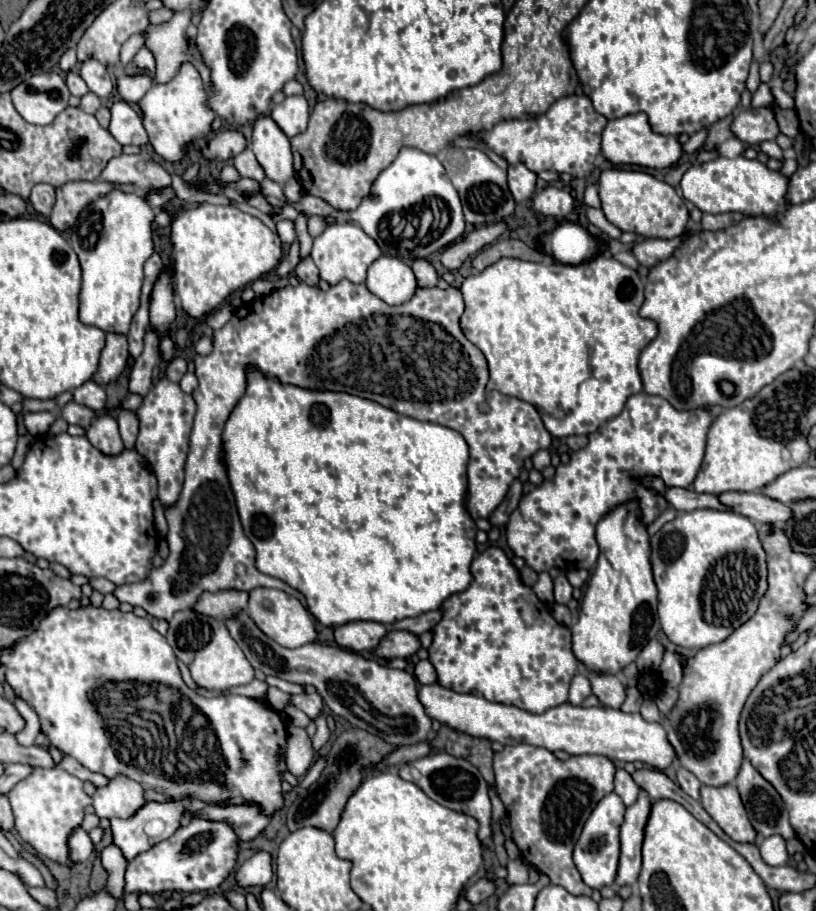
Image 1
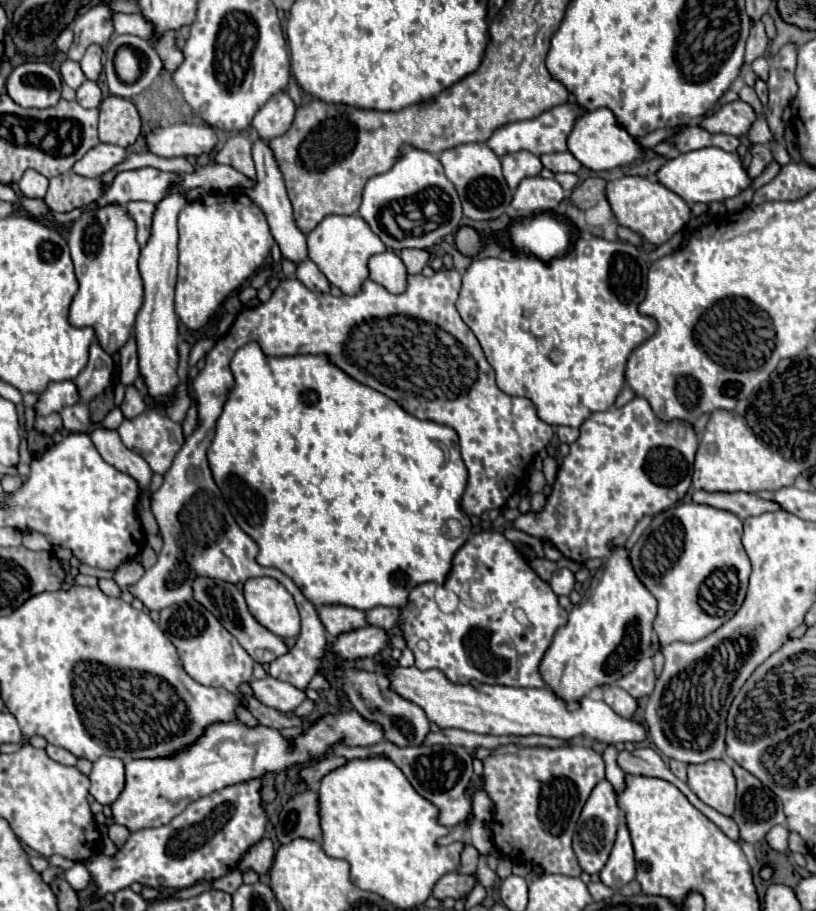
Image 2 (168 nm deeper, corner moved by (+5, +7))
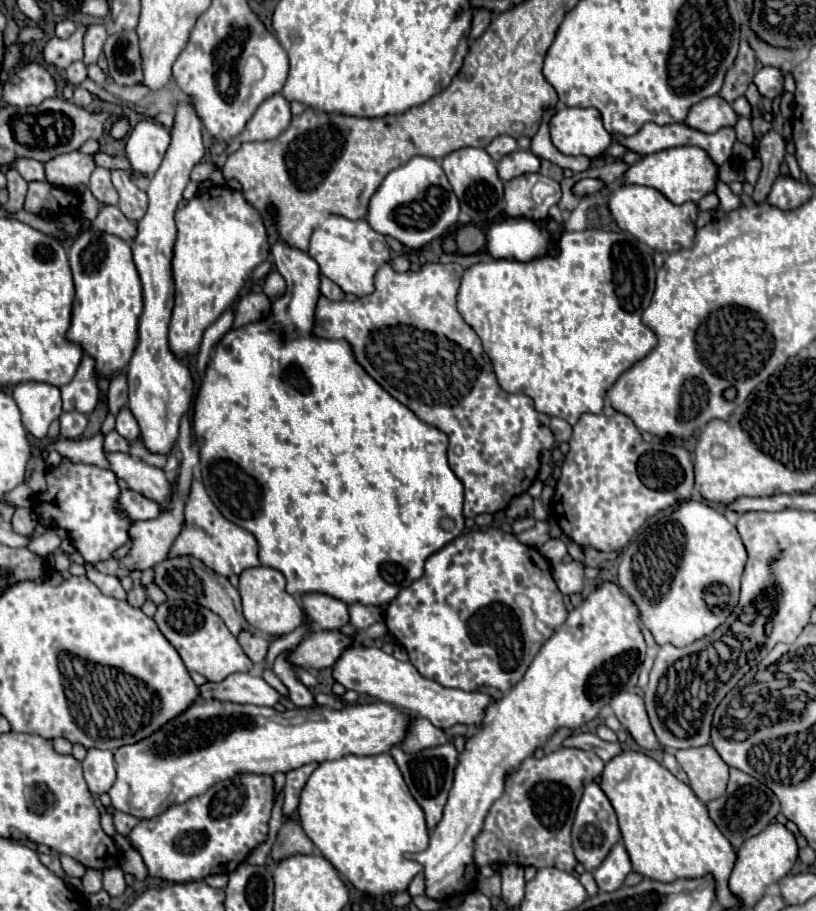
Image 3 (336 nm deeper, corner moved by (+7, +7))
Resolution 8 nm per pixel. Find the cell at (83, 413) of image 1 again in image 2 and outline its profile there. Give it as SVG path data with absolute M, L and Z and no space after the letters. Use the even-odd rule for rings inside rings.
M75 403L61 411L63 427L69 433L89 433L91 431L91 419L89 419L89 407L83 403Z

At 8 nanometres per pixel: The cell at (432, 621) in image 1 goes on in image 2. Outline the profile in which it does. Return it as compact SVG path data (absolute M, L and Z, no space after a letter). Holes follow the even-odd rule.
M375 607L375 609L369 609L365 613L365 619L369 625L375 625L379 629L391 629L397 625L397 619L399 619L399 609L391 609L391 607Z

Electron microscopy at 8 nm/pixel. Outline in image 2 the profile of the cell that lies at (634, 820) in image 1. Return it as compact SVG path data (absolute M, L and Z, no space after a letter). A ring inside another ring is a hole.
M621 821L617 831L617 841L613 845L613 851L609 855L609 861L601 869L599 877L601 881L611 887L613 891L619 891L623 885L635 879L635 859L633 859L633 845L629 839L629 831L625 821Z

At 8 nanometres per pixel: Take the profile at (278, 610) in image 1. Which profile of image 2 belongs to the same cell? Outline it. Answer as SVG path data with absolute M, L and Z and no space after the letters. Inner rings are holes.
M253 577L243 589L251 615L279 637L299 635L299 611L291 593L273 577Z

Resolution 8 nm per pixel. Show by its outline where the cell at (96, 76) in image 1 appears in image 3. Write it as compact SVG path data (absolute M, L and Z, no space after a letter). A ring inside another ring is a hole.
M89 25L87 27L87 35L85 35L85 57L83 63L89 67L93 63L97 63L97 57L103 49L103 43L107 39L105 27L103 25Z

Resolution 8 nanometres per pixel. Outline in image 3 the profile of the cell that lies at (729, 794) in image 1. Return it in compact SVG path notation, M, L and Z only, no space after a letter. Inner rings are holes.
M711 745L681 749L675 751L675 757L689 777L689 787L703 803L709 803L725 793L729 767Z

